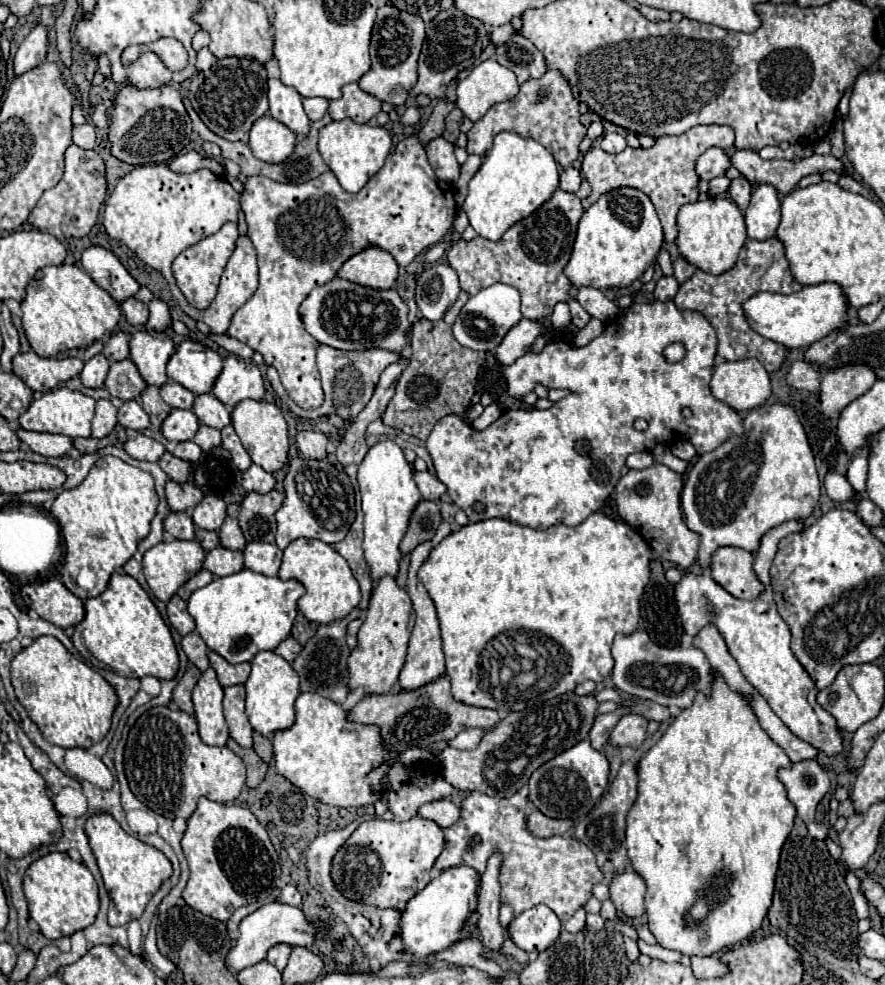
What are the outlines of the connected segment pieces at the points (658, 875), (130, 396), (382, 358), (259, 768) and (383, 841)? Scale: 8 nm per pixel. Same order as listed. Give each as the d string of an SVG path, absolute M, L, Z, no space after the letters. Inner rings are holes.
M716 676L716 682L714 682L714 688L712 688L712 694L710 696L704 696L704 694L696 694L696 700L690 708L682 710L680 716L674 718L674 722L668 726L666 734L648 750L648 754L640 760L640 766L638 766L638 798L636 798L636 804L630 808L628 812L628 828L626 828L626 844L628 844L628 858L630 858L630 864L632 868L644 878L646 886L648 886L648 892L646 892L646 900L644 900L644 906L646 906L646 914L648 914L648 928L650 932L654 934L654 938L658 940L660 946L664 948L670 948L670 950L678 950L682 952L684 956L712 956L716 952L724 952L728 950L730 946L750 938L760 926L762 926L762 920L766 918L768 914L768 908L772 906L772 899L774 894L774 886L776 875L779 868L780 853L782 850L782 844L786 840L786 836L790 834L792 830L792 824L794 824L794 816L796 816L796 808L794 804L788 800L786 792L784 792L784 784L780 784L780 780L776 778L776 772L780 766L788 766L790 764L790 758L784 754L784 750L780 746L776 746L770 736L762 730L758 718L754 716L754 712L750 710L748 706L748 700L736 692L732 692L726 682ZM718 876L724 876L724 878L730 878L730 884L724 892L724 900L722 902L714 902L706 914L706 918L702 920L694 920L690 916L690 910L692 906L698 902L698 898L704 894L706 888L712 888L714 880Z
M124 358L110 364L104 388L110 392L110 396L116 396L120 400L136 400L138 394L146 388L146 382L142 380L136 364L130 358Z
M318 344L318 350L316 350L316 364L318 364L318 370L322 374L322 388L324 388L324 404L316 410L302 410L298 404L292 404L290 396L286 394L286 390L282 388L280 378L278 378L278 372L268 368L266 372L266 378L270 380L274 392L278 394L278 398L282 402L288 404L288 408L300 416L300 418L306 418L306 420L316 420L316 418L324 418L324 416L330 416L330 414L336 414L344 420L354 420L360 410L368 404L368 400L372 398L374 394L374 388L380 380L380 374L384 372L386 366L394 364L394 362L400 362L404 356L400 354L392 354L392 352L384 352L382 348L372 348L372 350L364 350L364 352L342 352L342 350L336 350L332 346L326 346L326 344Z
M232 738L226 742L226 746L228 746L234 754L238 754L238 756L244 760L244 764L246 764L246 768L248 768L246 786L248 786L248 788L254 788L256 784L260 784L260 780L264 778L268 766L266 766L266 762L254 752L254 748L242 748L242 746L238 746Z
M420 816L406 822L374 818L362 822L340 846L332 858L330 876L334 886L348 900L376 908L404 910L404 904L408 904L408 900L430 882L430 870L442 848L442 828L432 820Z

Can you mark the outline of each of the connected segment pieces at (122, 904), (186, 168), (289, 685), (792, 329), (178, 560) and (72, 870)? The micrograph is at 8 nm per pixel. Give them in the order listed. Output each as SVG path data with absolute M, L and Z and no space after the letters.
M96 812L88 816L84 830L90 840L90 848L98 860L104 886L112 900L108 910L108 922L112 926L120 926L120 924L128 924L128 920L132 918L140 918L146 908L146 902L156 894L160 884L166 878L170 878L172 874L170 860L154 846L144 844L136 836L124 832L108 812Z
M186 152L184 156L174 158L174 160L170 162L170 168L172 168L174 172L180 172L180 174L190 174L190 172L196 172L196 170L200 170L200 168L208 168L208 170L212 170L214 174L226 174L226 168L224 168L218 160L206 158L206 156L198 154L198 152Z
M260 650L250 662L250 666L252 666L252 672L244 684L246 686L246 714L256 732L270 736L272 732L280 728L288 728L288 724L292 724L294 720L294 700L300 694L298 676L282 656L270 650Z
M832 282L802 286L794 294L776 294L776 292L758 292L748 298L744 304L744 316L754 332L764 338L770 338L786 348L806 348L816 340L822 340L834 328L842 328L848 322L848 304L842 294L842 288Z
M196 540L160 542L146 550L142 568L152 594L158 600L168 602L180 584L184 584L196 568L202 568L204 556L206 552Z
M48 852L46 856L34 860L28 866L22 884L28 900L30 918L36 920L40 932L50 940L70 936L76 930L82 930L88 924L92 924L92 920L96 918L100 906L98 884L82 862L74 862L64 852Z

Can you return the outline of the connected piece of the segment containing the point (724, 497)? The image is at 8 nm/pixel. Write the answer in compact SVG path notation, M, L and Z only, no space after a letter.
M772 404L760 406L748 412L744 418L744 434L726 440L716 450L702 454L696 464L690 466L682 490L682 510L686 516L686 526L700 534L698 562L704 570L712 566L712 554L720 546L738 546L750 552L760 548L762 536L788 520L804 522L816 508L820 500L820 480L814 466L814 456L808 446L806 432L790 406Z

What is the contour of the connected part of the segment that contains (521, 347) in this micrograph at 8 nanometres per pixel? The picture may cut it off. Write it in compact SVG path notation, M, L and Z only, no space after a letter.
M522 318L516 326L512 326L508 330L504 340L500 342L500 346L496 350L496 360L500 364L504 364L504 366L514 364L524 352L530 350L536 336L542 334L542 332L546 332L546 324Z

